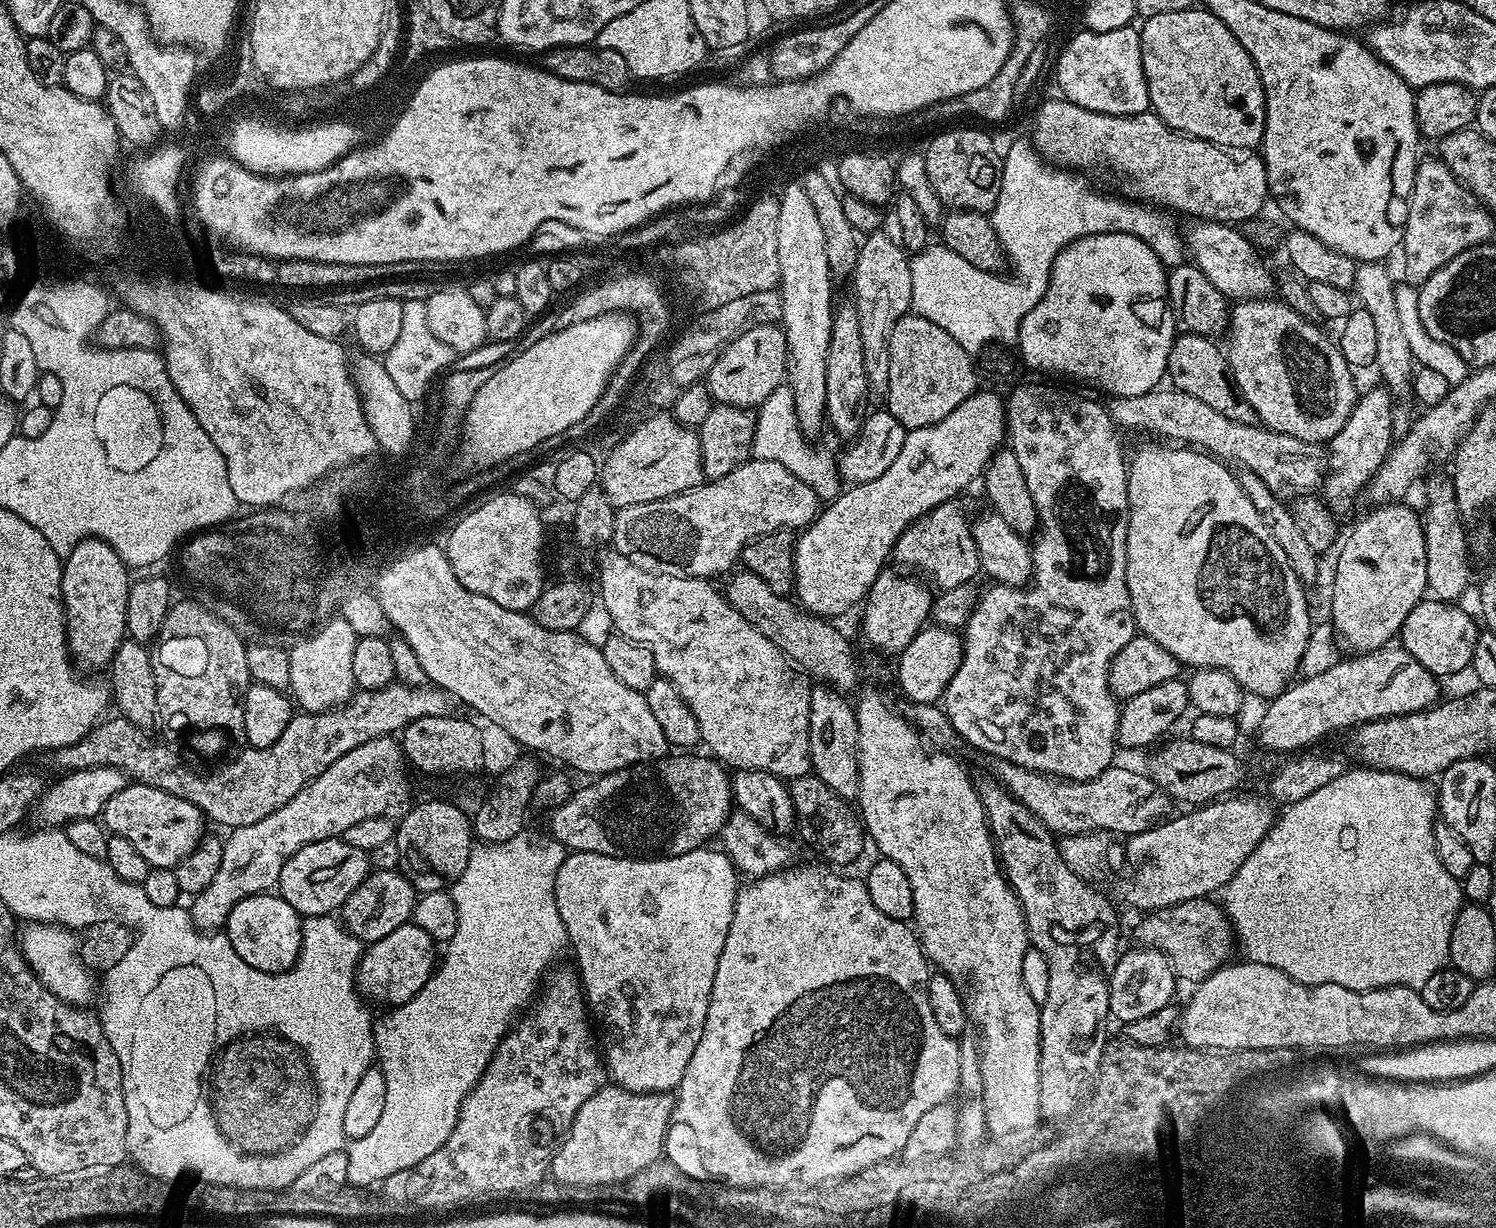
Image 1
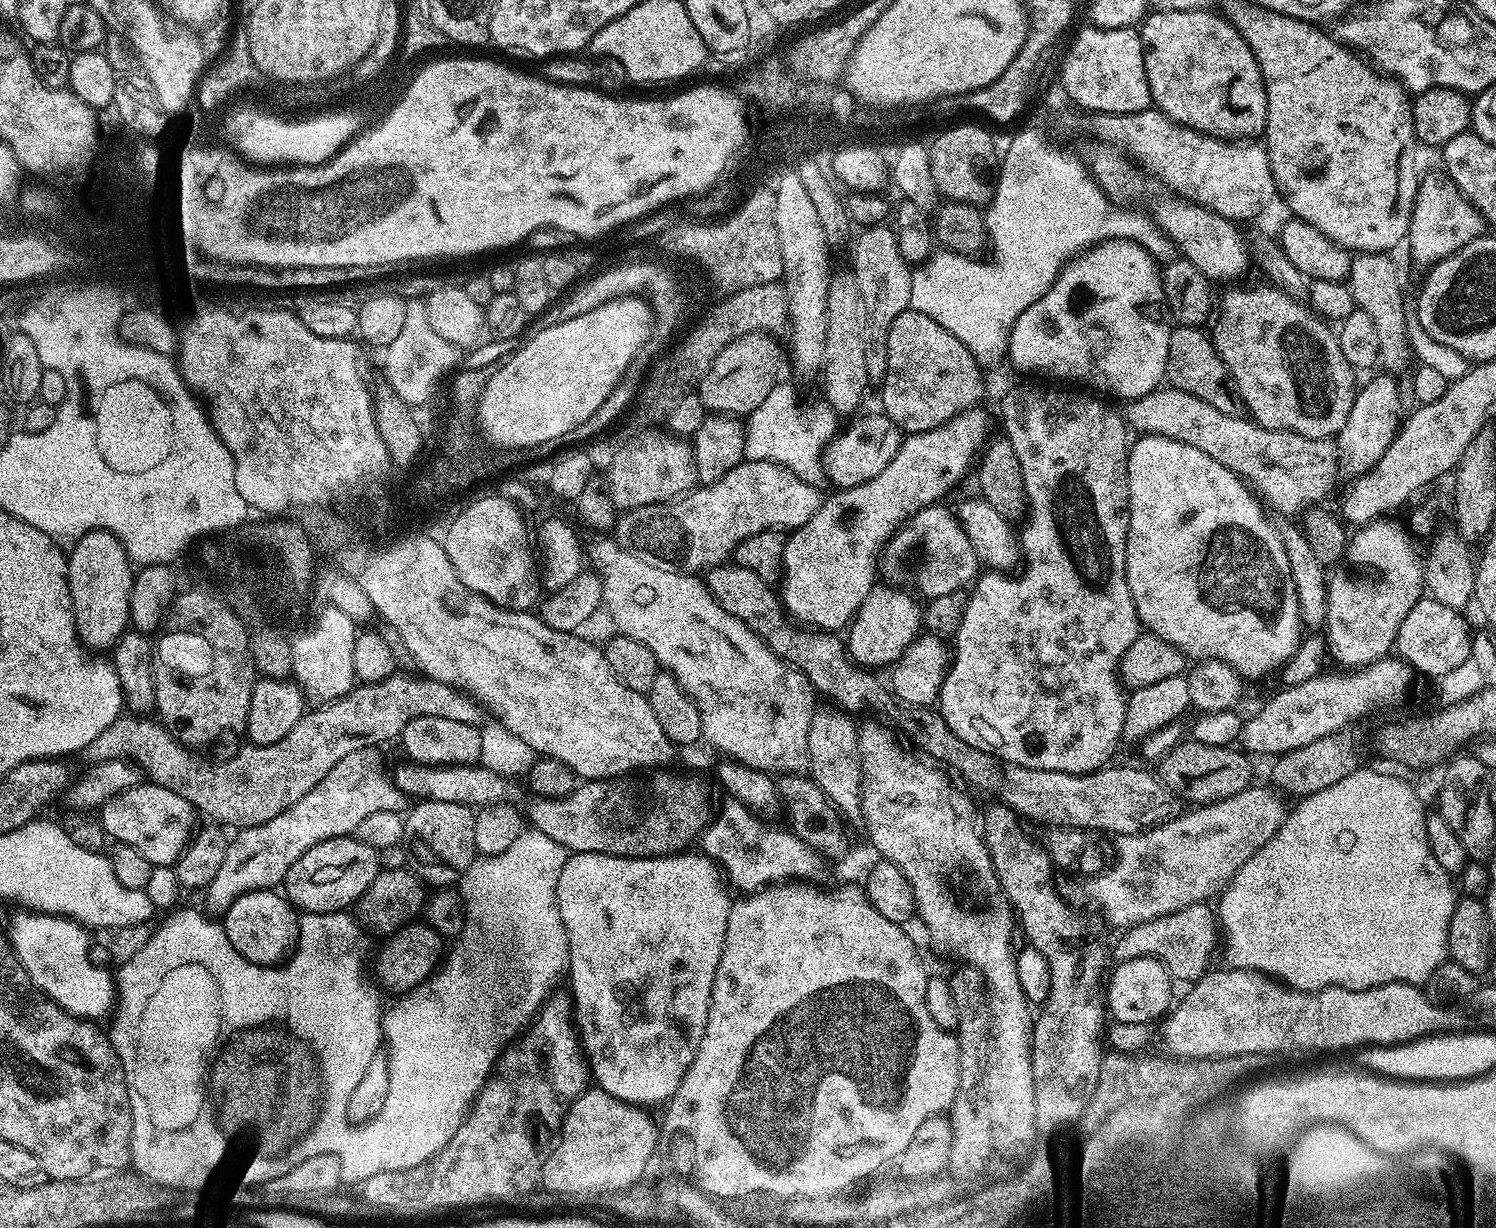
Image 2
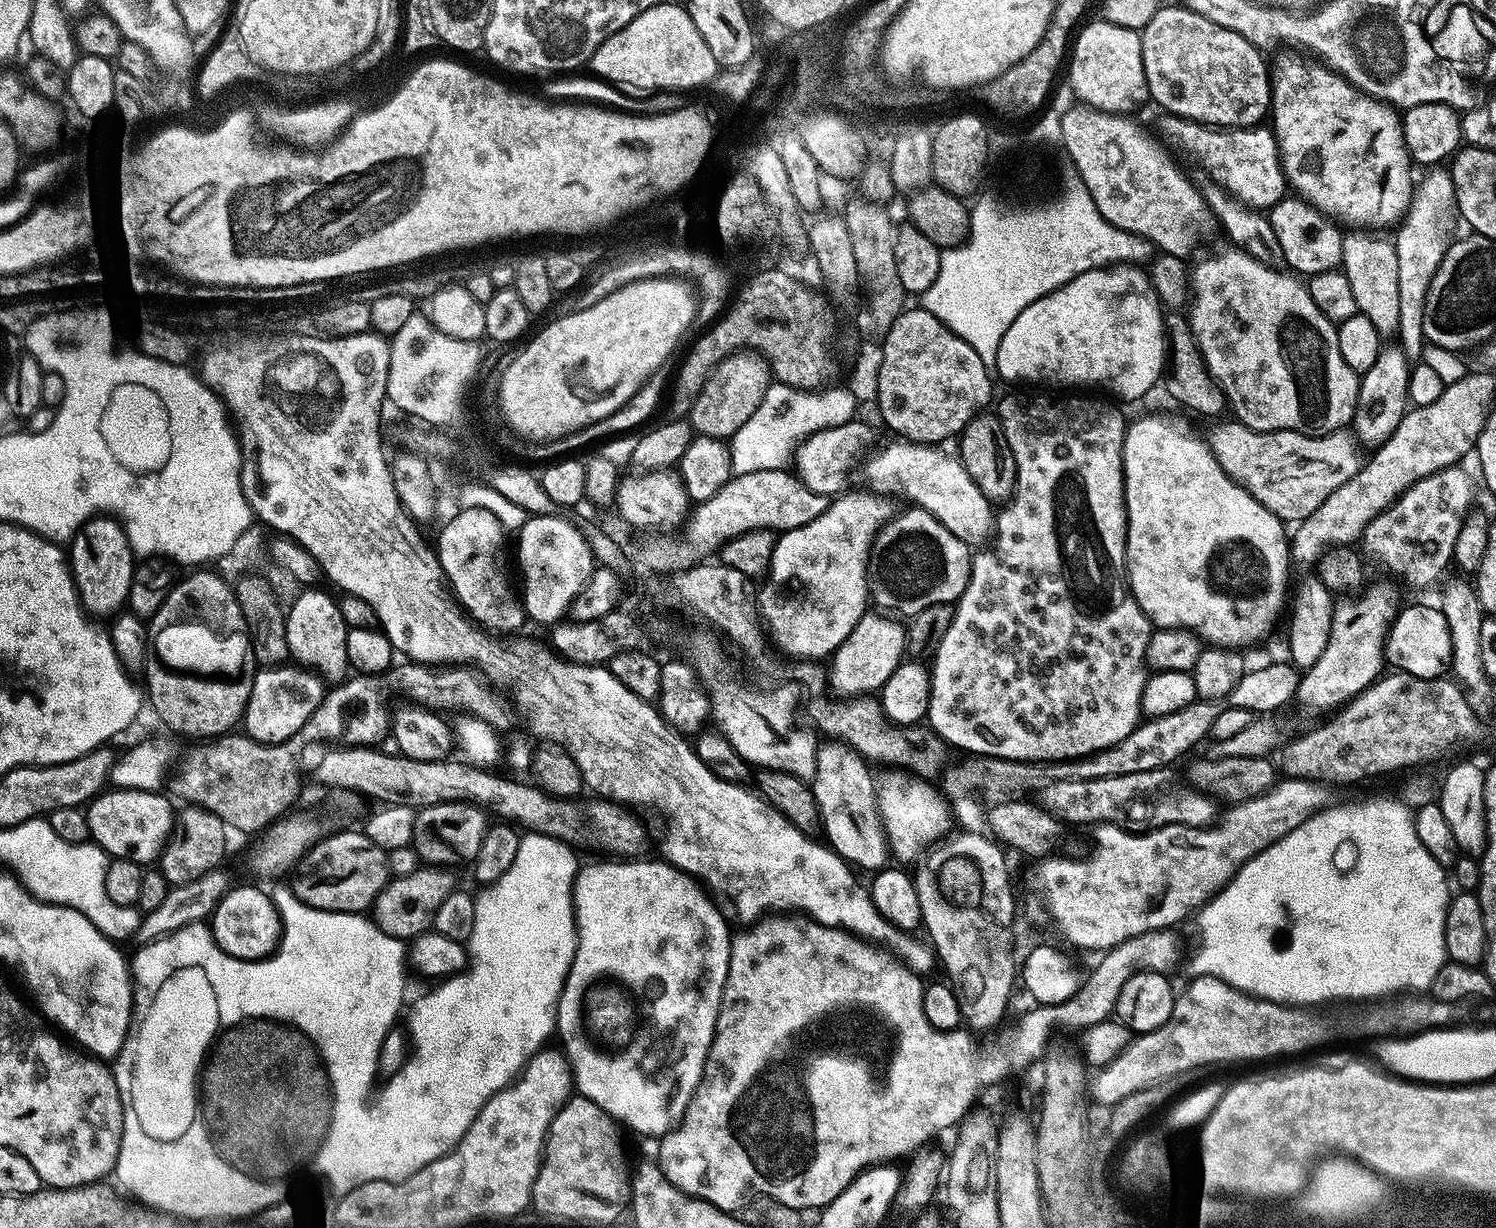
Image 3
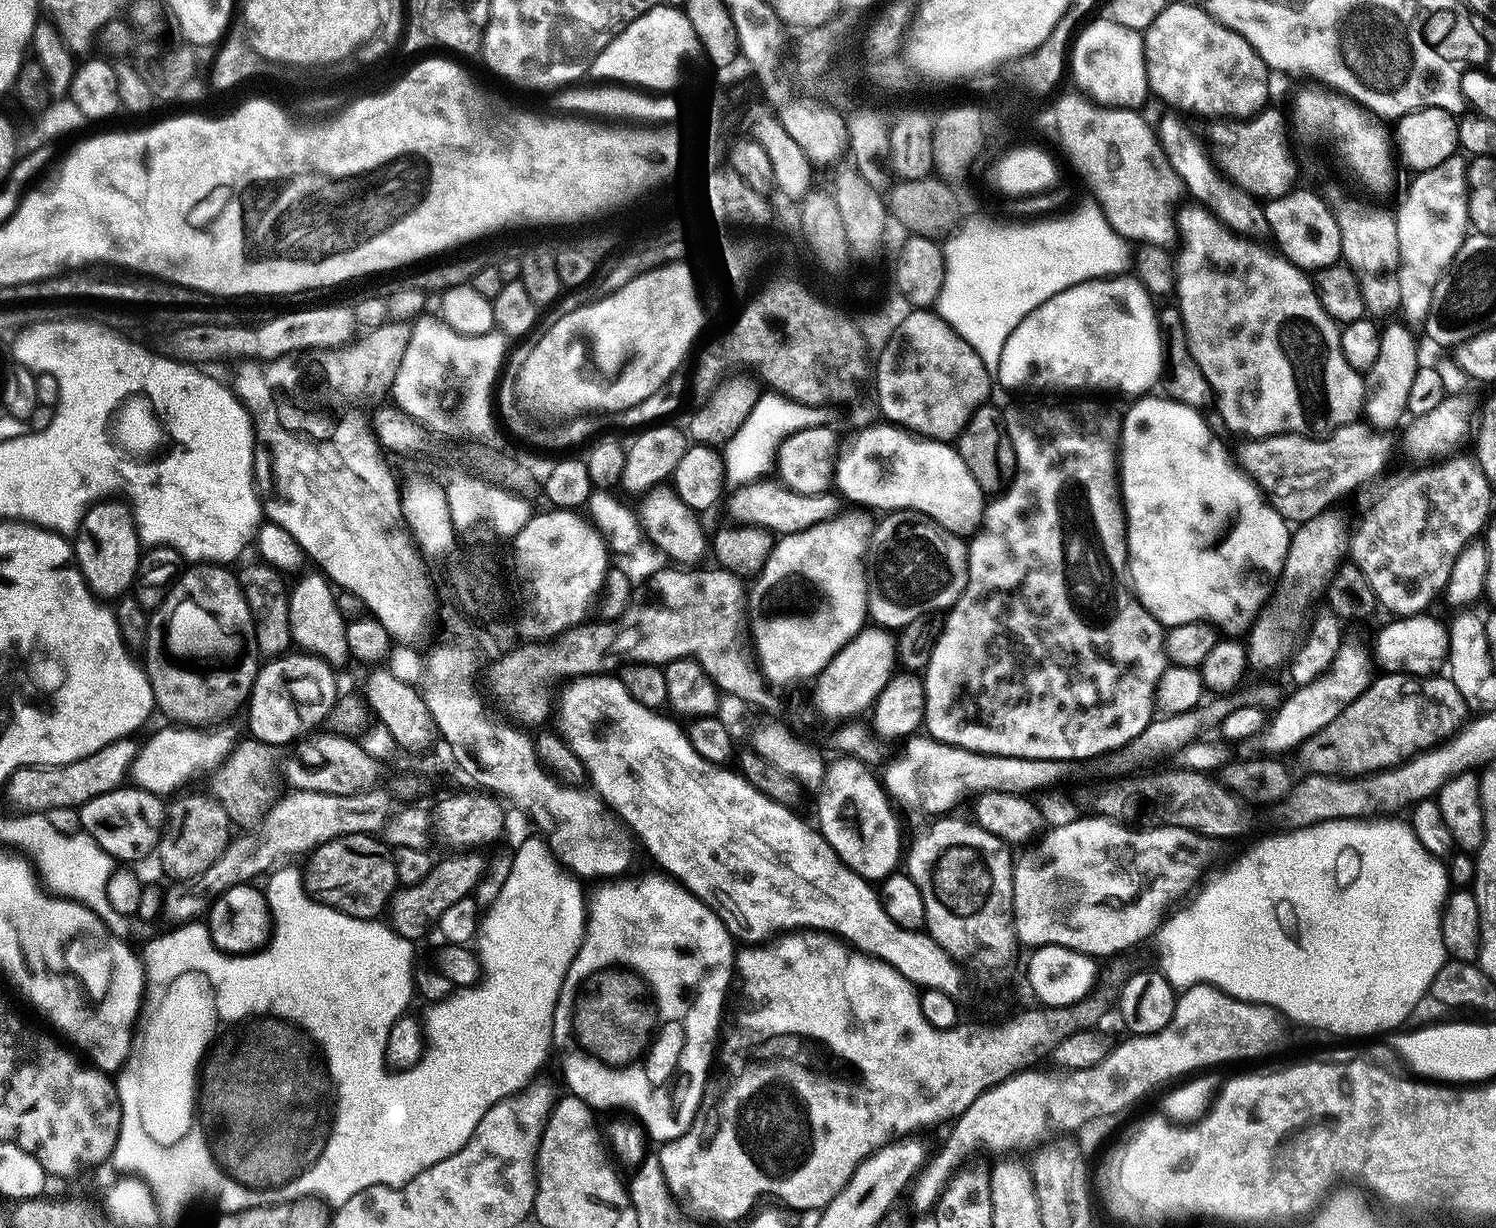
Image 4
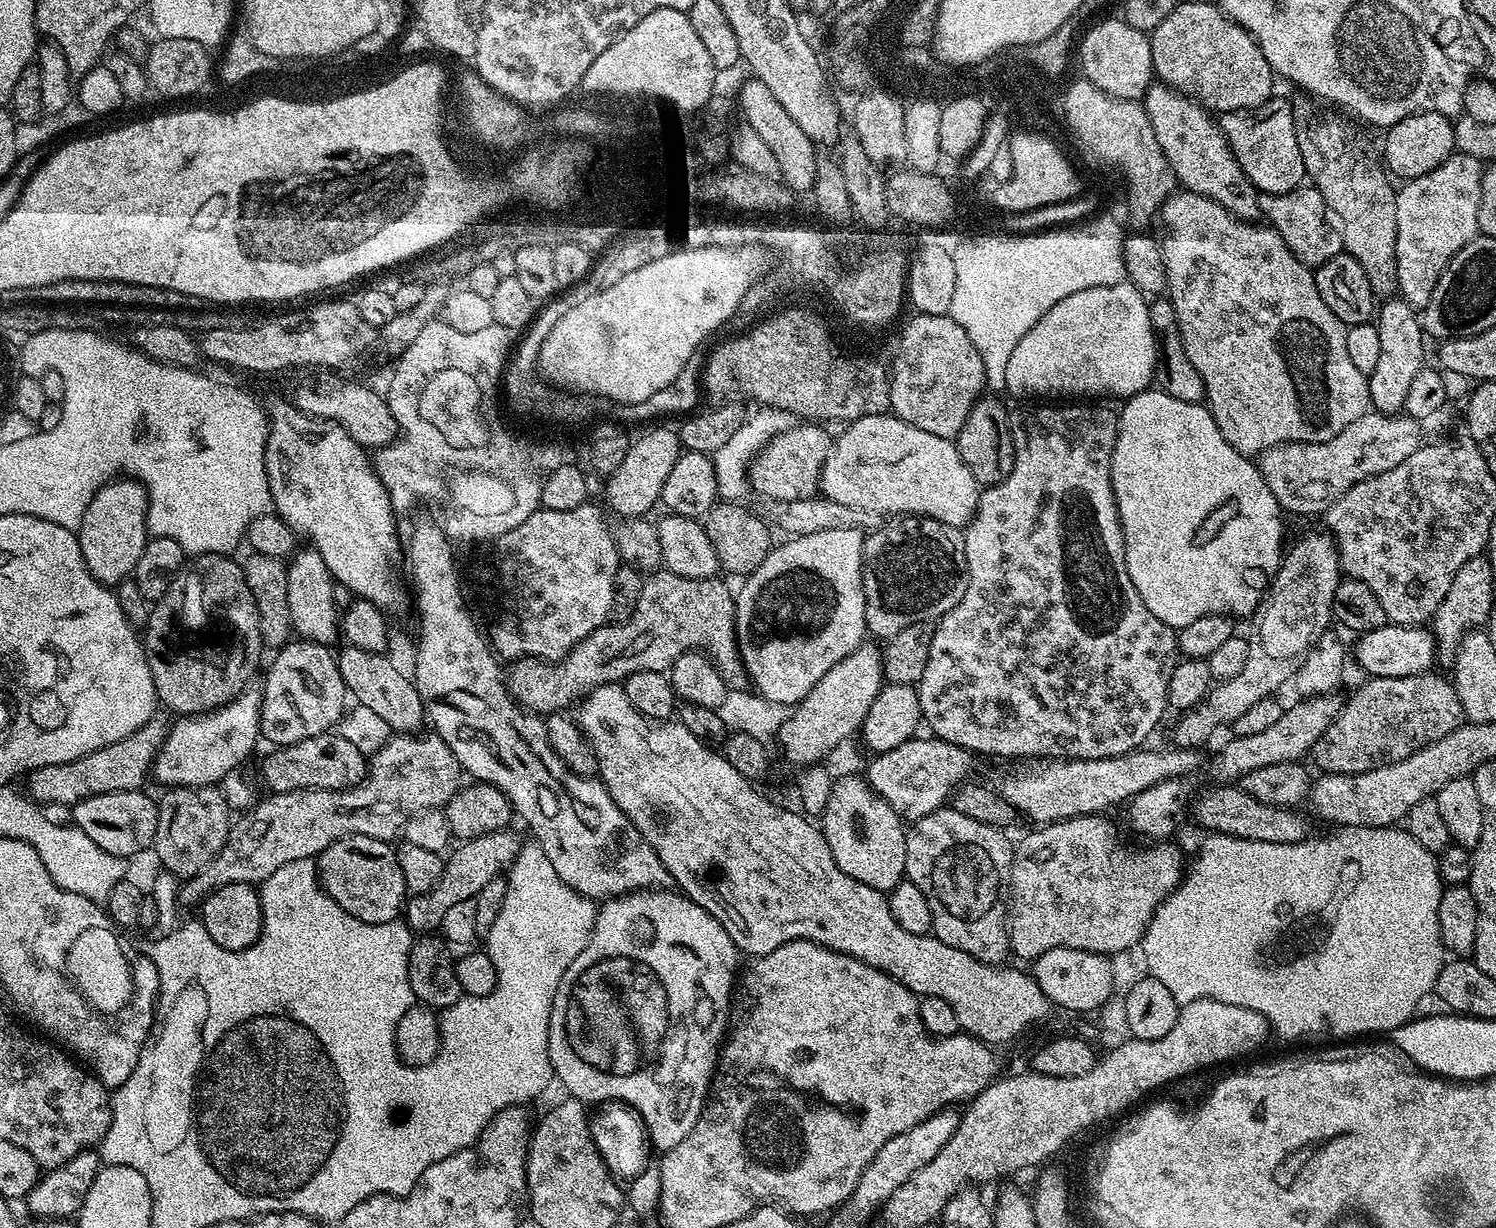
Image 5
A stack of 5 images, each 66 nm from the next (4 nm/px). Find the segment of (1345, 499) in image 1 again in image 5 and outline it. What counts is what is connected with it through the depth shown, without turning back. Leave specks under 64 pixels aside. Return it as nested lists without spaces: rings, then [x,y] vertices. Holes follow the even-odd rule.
[[[1388,298],[1381,304],[1384,305],[1381,308],[1379,305],[1376,329],[1378,338],[1382,338],[1382,355],[1378,358],[1378,366],[1374,366],[1371,376],[1368,377],[1368,398],[1375,411],[1381,414],[1396,414],[1404,407],[1414,374],[1418,374],[1418,370],[1425,367],[1426,333],[1417,309],[1411,308],[1402,298]]]

